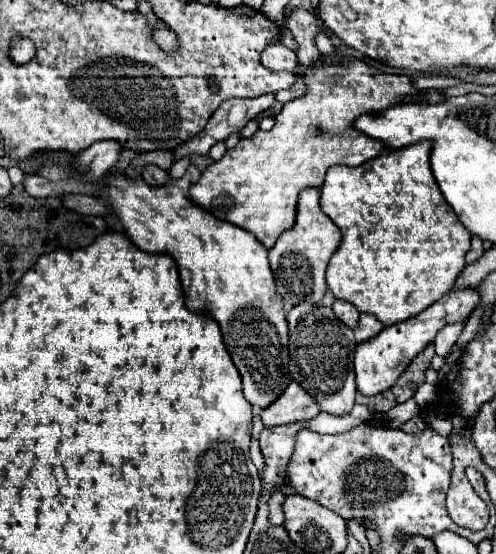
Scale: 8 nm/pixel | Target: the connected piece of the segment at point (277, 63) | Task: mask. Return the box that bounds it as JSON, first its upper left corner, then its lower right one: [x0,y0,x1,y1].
[262,45,298,71]

